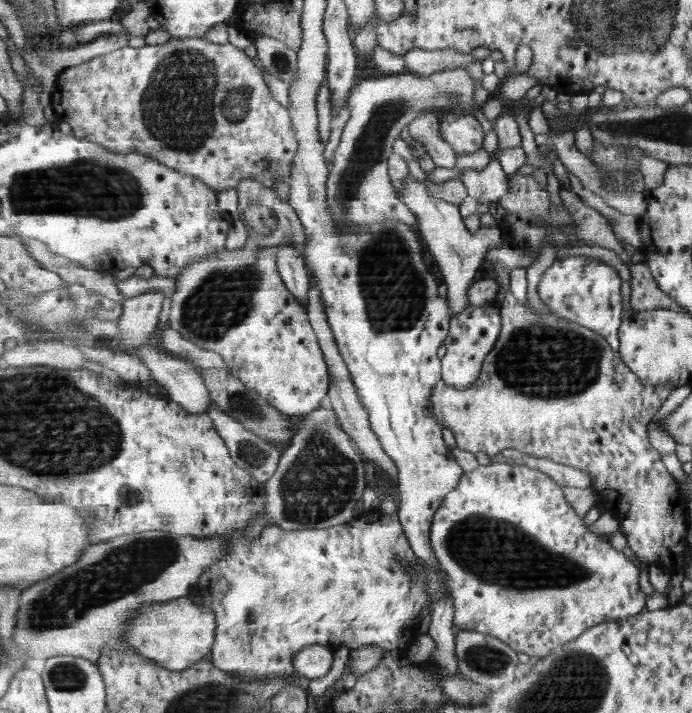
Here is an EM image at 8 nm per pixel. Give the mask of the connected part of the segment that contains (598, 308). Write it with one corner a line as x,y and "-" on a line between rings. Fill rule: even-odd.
586,255
570,256
561,260
555,259
541,276
537,292
551,312
597,331
609,341
613,350
619,351
619,333
626,312
621,301
621,282
621,276
613,266

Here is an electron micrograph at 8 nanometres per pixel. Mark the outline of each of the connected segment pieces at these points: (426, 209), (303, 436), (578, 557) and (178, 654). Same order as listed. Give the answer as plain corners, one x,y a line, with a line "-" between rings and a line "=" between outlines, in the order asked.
409,175
404,180
402,201
413,211
418,218
418,227
422,238
427,244
430,254
438,263
440,273
444,277
447,286
447,297
451,303
453,315
463,312
471,306
469,300
469,288
477,278
477,272
481,264
486,260
487,254
495,247
504,245
504,237
499,226
484,228
481,225
479,231
473,234
468,230
457,203
447,202
431,194
430,188
425,181
419,182
417,178
=
318,408
298,419
296,434
293,436
290,447
285,449
279,462
278,470
265,483
265,507
262,516
248,521
246,537
254,539
260,537
263,529
271,523
287,530
306,530
331,528
349,523
356,518
353,515
355,505
363,498
367,485
365,478
366,460
357,450
351,436
340,425
336,411
=
511,462
504,464
489,463
486,466
479,466
473,472
464,473
460,485
445,497
441,503
438,513
433,520
431,529
431,542
437,558
439,558
439,569
429,567
427,563
417,558
417,564
421,566
423,574
428,582
428,590
432,598
431,611
434,610
437,600
441,595
451,593
454,596
456,606
455,631
475,631
496,636
509,643
517,652
523,652
529,657
537,656
540,659
548,657
555,649
561,648
564,644
576,641
587,629
601,623
620,621
636,614
639,614
647,606
647,594
639,586
639,574
641,570
635,566
633,560
629,560
623,552
613,548
611,541
603,538
589,530
585,520
581,520
575,512
575,508
569,506
567,496
562,486
557,484
551,476
533,470
529,466
517,466
=
184,596
156,605
145,605
119,641
126,642
135,652
163,668
182,671
211,654
216,630
215,611
203,603
197,605
189,596

